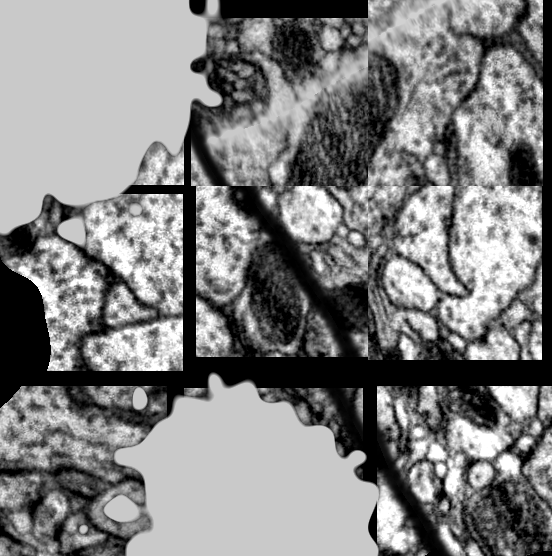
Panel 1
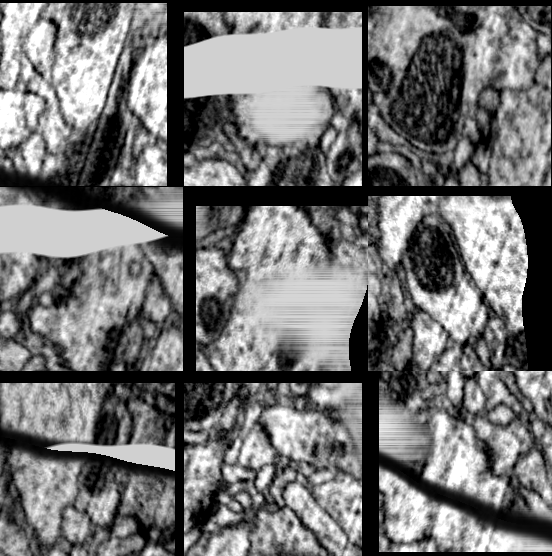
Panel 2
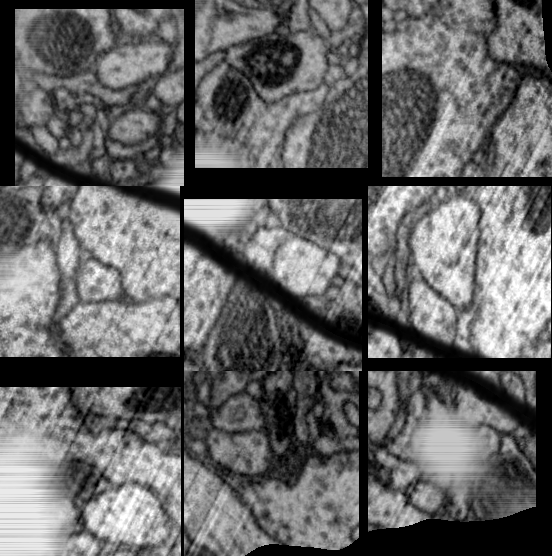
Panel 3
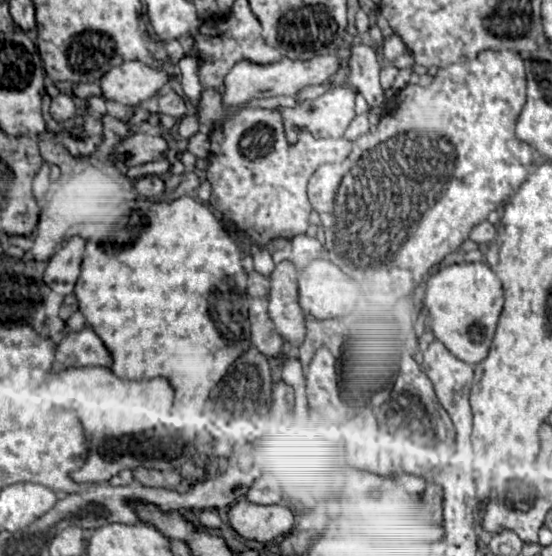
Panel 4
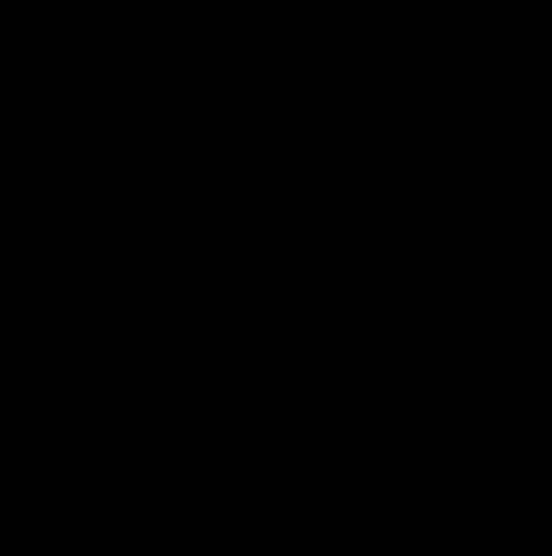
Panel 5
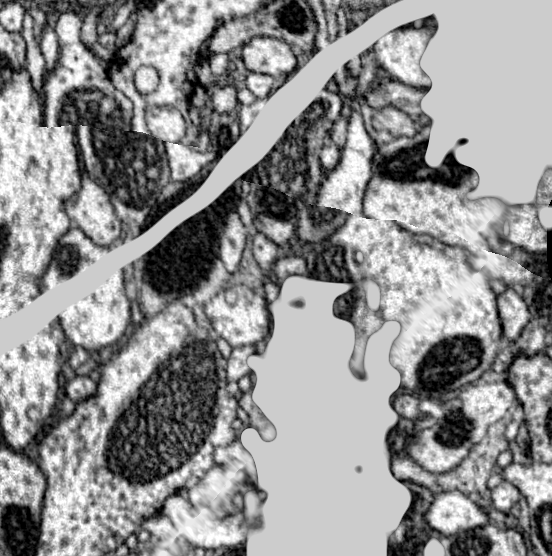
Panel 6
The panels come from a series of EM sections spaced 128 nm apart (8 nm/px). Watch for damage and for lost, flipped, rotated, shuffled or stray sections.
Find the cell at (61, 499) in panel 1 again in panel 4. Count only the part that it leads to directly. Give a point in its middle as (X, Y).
(68, 544)

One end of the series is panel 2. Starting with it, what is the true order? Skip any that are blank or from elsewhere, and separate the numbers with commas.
2, 6, 4, 3, 1

